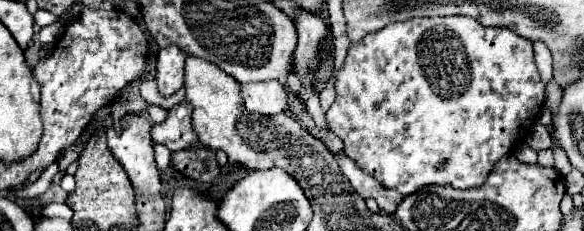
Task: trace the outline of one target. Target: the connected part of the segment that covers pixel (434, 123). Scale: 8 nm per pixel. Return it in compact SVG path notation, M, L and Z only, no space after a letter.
M465 16L411 18L411 20L395 22L395 24L385 26L383 30L367 34L361 42L353 44L349 48L345 64L341 66L341 70L335 76L335 92L337 92L337 100L333 102L333 106L327 112L329 128L337 136L341 136L347 156L357 160L357 164L367 174L377 178L377 182L381 182L381 186L393 188L399 194L413 194L421 186L429 186L429 184L441 184L441 186L453 184L455 188L481 186L487 180L487 174L491 172L493 164L501 156L515 150L517 140L523 138L525 132L533 126L533 122L537 120L539 110L545 102L545 86L543 86L539 72L535 68L533 44L529 40L517 36L515 32L507 30L507 28L485 28L479 22L475 22L473 18L465 18Z

